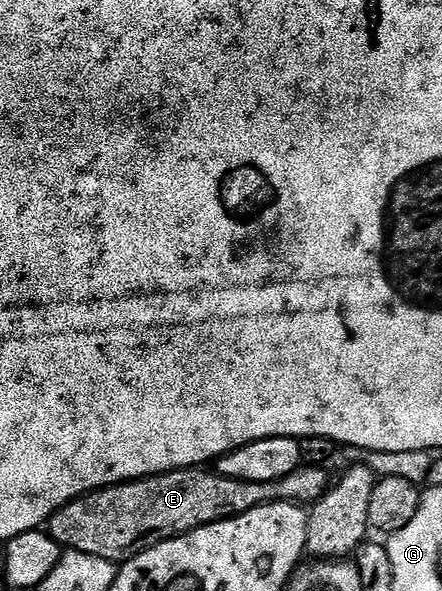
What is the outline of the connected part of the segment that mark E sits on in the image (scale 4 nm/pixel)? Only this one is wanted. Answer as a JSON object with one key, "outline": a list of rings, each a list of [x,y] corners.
{"outline":[[[308,464],[298,466],[295,472],[274,482],[235,480],[218,474],[213,468],[172,470],[82,494],[50,516],[47,532],[65,550],[124,564],[168,538],[178,538],[192,530],[237,518],[269,502],[312,504],[324,496],[330,485],[327,471]]]}

